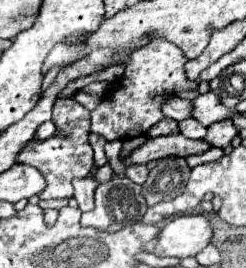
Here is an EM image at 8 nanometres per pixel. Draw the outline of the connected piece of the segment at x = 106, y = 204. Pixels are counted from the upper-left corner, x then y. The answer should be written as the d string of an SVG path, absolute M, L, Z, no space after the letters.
M112 177L98 185L96 207L90 213L82 213L82 225L114 233L126 223L140 221L144 213L146 201L142 197L142 187L126 177Z

